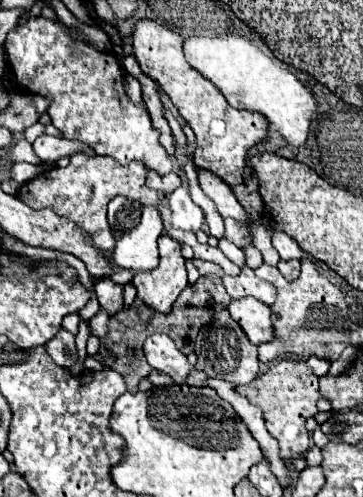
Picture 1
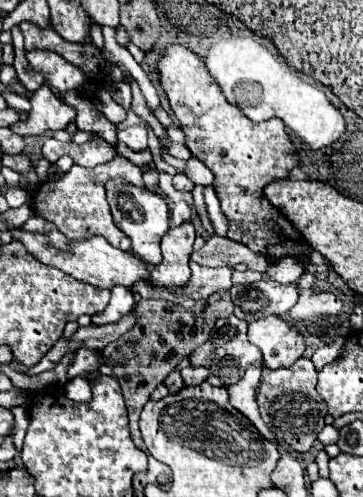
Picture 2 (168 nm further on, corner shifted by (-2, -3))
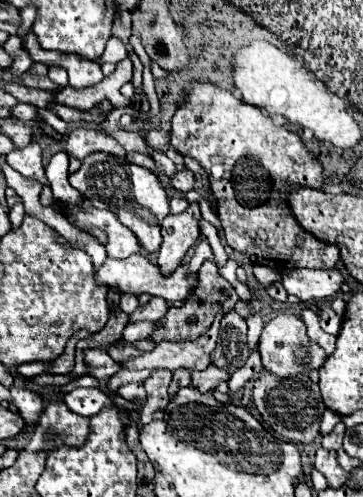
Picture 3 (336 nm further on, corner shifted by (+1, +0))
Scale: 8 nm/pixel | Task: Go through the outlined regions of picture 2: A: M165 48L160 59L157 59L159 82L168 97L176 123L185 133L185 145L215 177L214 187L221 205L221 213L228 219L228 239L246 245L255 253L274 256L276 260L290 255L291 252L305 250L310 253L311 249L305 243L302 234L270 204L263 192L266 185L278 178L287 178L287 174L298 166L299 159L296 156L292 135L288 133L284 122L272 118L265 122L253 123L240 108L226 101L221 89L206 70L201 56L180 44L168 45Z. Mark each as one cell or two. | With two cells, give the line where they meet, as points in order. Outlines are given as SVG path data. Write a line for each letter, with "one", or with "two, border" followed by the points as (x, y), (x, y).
A: one

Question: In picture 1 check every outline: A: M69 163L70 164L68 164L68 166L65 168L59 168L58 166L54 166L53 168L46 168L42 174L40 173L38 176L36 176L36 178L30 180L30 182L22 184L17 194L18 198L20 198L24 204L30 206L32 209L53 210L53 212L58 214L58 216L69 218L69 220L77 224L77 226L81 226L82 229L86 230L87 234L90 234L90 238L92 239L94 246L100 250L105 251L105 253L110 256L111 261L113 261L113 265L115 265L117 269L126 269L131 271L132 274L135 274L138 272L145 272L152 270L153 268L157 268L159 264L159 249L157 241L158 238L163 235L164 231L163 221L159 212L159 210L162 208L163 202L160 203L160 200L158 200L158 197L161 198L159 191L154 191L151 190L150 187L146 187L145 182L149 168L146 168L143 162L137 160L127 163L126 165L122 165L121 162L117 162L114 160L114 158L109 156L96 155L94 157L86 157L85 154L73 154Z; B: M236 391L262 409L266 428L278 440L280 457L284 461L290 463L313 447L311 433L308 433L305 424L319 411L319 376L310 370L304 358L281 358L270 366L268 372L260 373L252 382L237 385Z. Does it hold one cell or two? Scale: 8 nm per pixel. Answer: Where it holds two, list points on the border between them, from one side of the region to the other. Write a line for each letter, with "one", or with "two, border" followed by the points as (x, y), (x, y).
A: two, border (159, 209), (125, 195), (116, 195), (106, 206), (106, 218), (115, 239), (109, 254)
B: one

